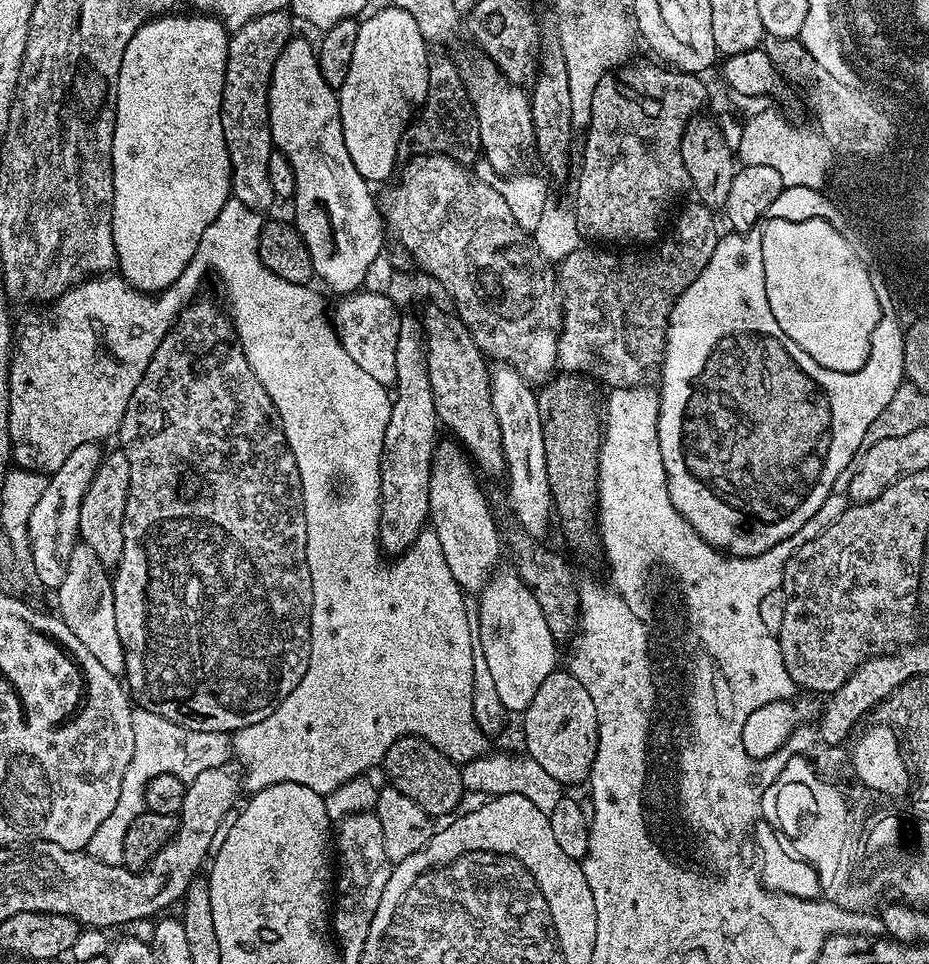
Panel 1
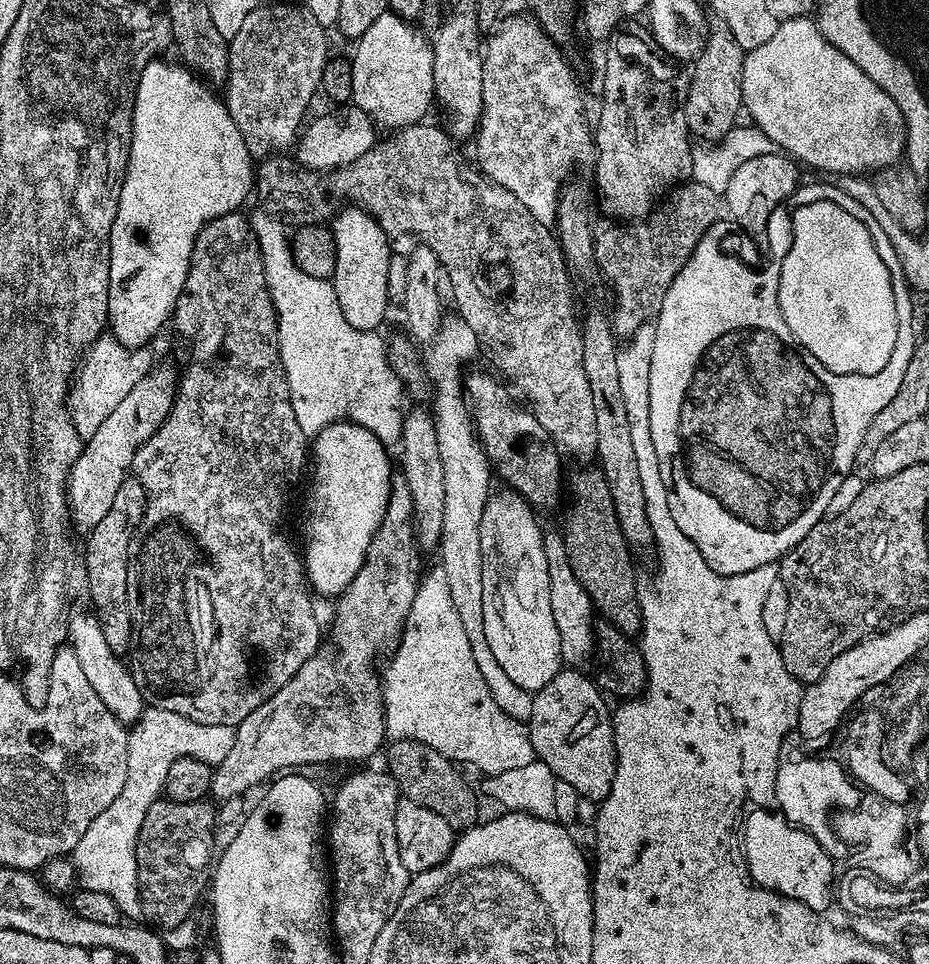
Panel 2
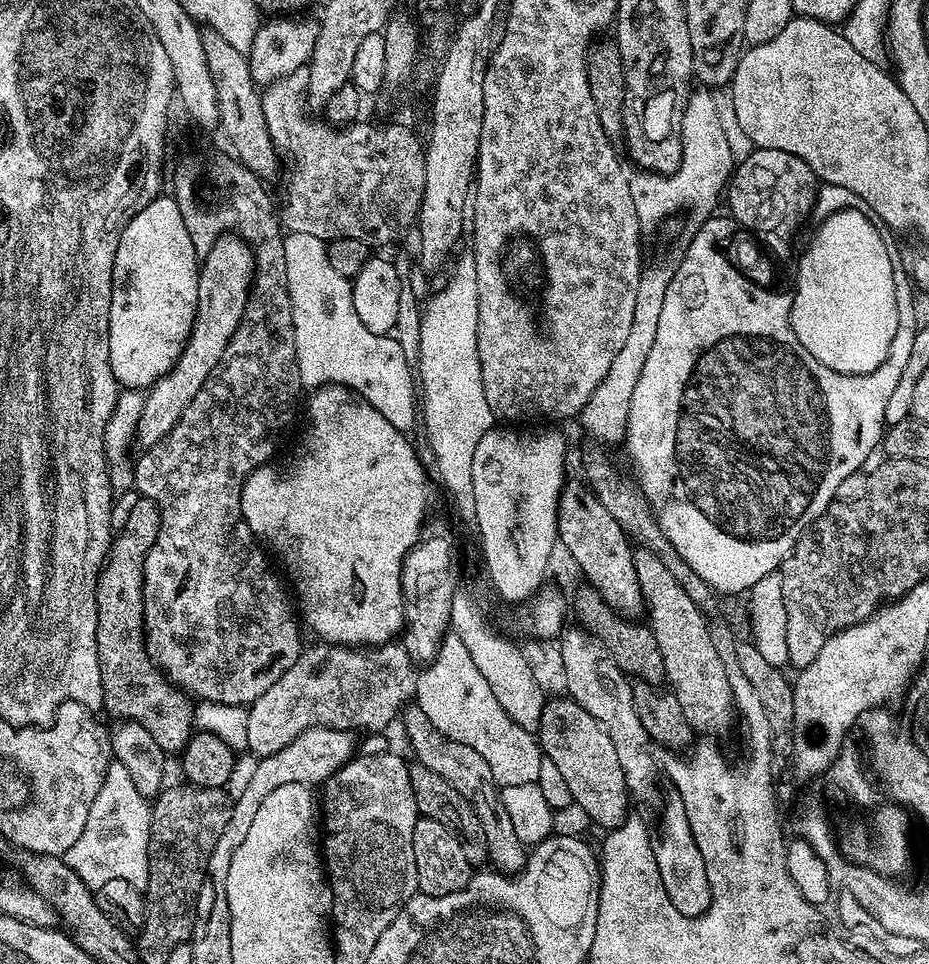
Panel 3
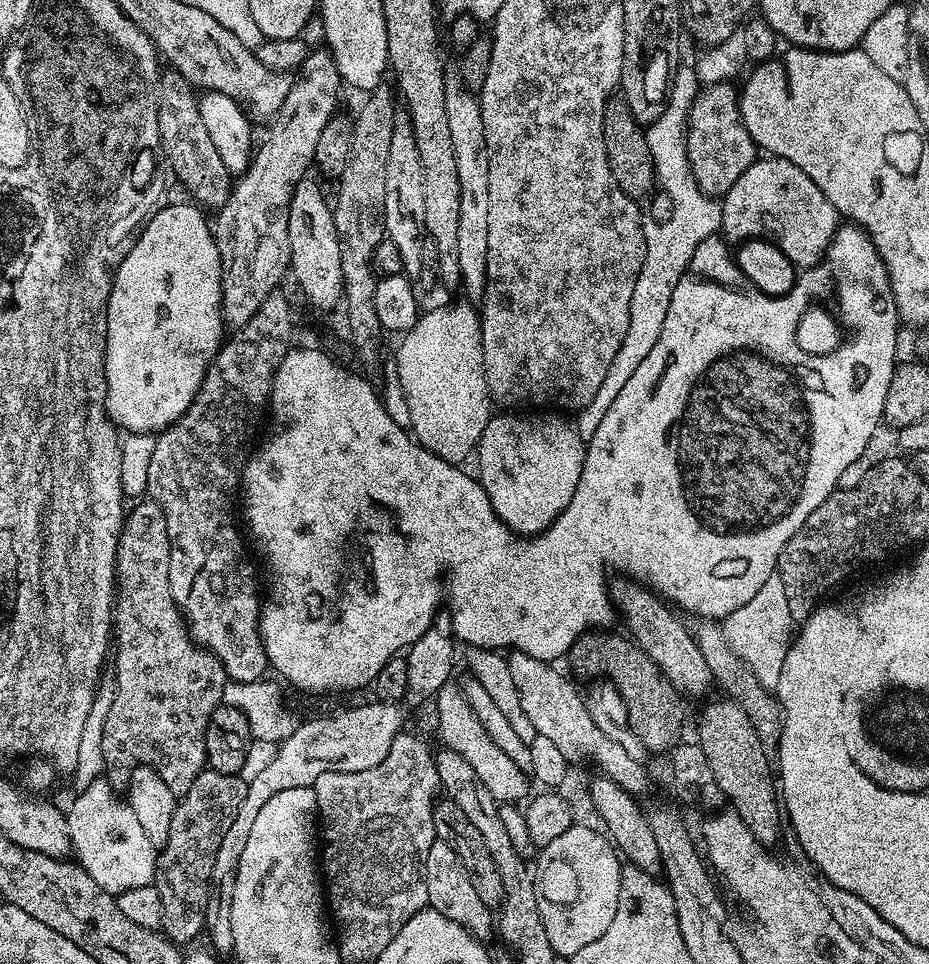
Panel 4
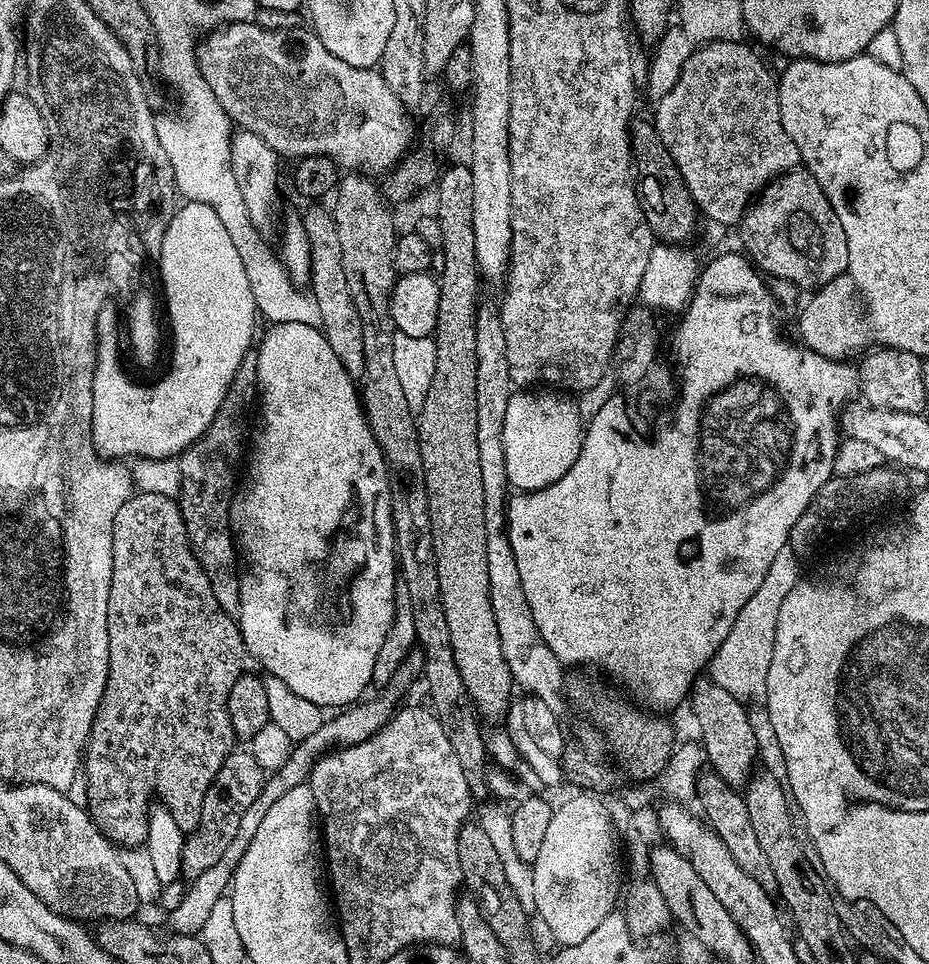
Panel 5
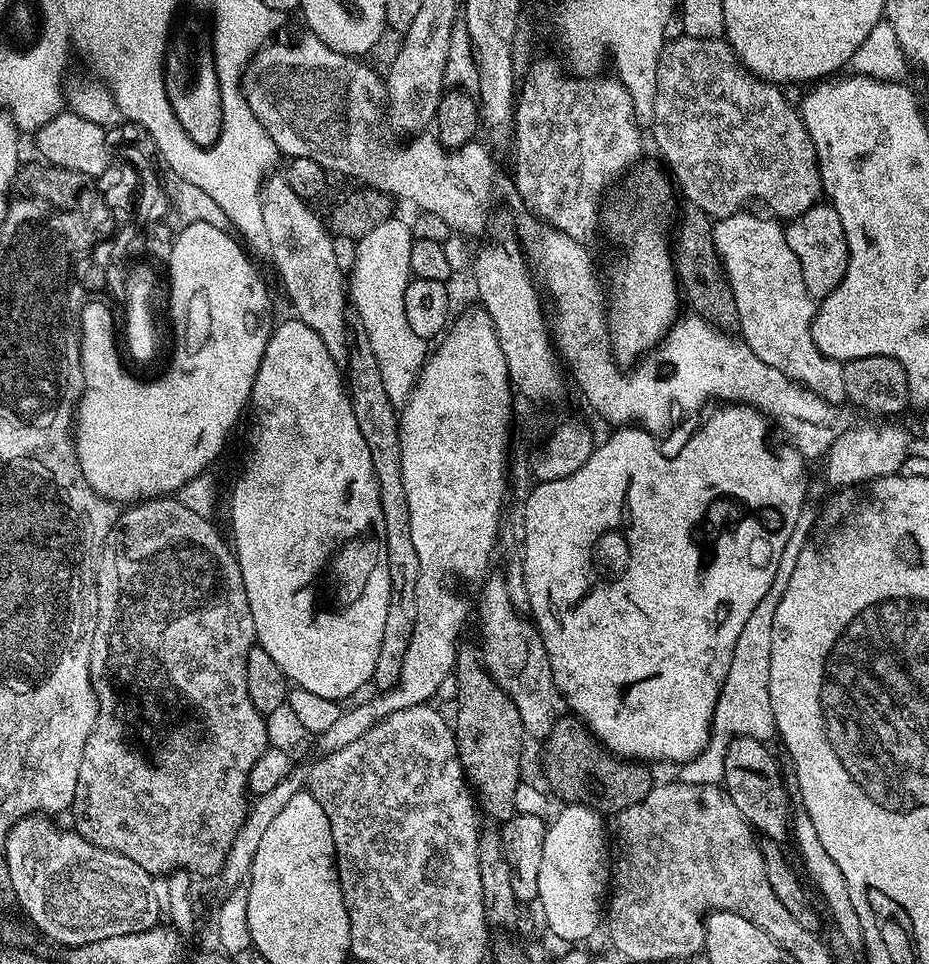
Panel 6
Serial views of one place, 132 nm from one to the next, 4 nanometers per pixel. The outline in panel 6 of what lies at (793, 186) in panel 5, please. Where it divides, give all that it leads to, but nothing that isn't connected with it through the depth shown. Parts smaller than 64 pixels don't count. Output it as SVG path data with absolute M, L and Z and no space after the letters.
M827 202L815 204L801 216L791 217L784 233L790 250L794 250L798 258L798 266L802 266L802 278L806 282L809 296L829 296L838 286L838 282L842 282L848 265L846 230L842 230L842 218L838 218L838 210L834 210Z

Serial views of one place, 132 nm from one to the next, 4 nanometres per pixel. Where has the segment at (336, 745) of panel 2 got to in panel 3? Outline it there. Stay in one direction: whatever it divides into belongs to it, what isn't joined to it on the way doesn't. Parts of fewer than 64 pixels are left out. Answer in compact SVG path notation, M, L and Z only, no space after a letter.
M389 642L381 644L379 646L341 646L338 644L326 644L319 643L316 647L309 650L307 649L306 655L296 663L293 668L286 670L286 674L277 684L270 690L266 690L266 694L262 694L258 697L255 704L251 705L248 710L248 721L246 723L246 740L247 749L257 757L269 756L272 753L277 753L278 750L288 746L294 738L298 738L300 734L308 731L308 729L314 728L337 728L343 732L352 732L355 730L360 732L380 732L392 719L394 721L401 715L401 711L405 704L409 701L409 698L415 693L416 682L418 679L417 669L414 667L414 661L412 655L405 650L403 643Z

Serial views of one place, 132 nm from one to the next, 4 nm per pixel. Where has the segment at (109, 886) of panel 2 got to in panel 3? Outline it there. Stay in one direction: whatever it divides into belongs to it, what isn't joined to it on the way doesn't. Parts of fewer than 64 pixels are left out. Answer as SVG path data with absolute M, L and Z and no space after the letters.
M120 764L111 765L108 779L90 806L82 836L62 857L70 870L74 870L86 887L93 890L99 890L111 880L130 882L130 886L141 890L147 886L151 824L136 824L136 812L140 812L140 804L132 804L132 796L124 796L124 788L128 788L128 784L124 784L125 774L126 770Z

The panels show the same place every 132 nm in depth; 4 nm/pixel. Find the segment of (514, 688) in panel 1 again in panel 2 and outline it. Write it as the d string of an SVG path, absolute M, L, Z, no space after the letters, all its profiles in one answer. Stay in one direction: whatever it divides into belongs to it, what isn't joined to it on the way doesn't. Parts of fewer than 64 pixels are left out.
M493 495L489 499L480 523L480 553L482 554L482 626L486 634L486 646L490 646L498 666L506 670L506 678L529 694L541 692L562 670L558 626L554 626L554 614L550 614L550 578L544 553L544 532L533 511L522 496Z

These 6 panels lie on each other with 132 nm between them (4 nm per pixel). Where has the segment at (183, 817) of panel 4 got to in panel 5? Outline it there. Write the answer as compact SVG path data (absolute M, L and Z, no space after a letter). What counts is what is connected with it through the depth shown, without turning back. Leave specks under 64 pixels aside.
M233 750L226 758L214 782L207 788L203 796L202 810L199 814L199 824L195 831L185 837L182 852L181 875L187 881L193 881L210 867L214 866L225 854L226 849L236 834L238 834L239 823L242 814L247 807L258 798L258 794L264 789L266 772L252 757L248 750Z

